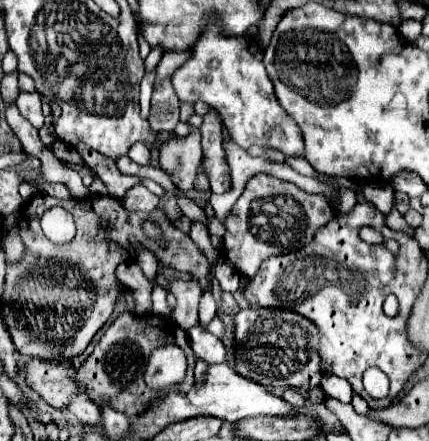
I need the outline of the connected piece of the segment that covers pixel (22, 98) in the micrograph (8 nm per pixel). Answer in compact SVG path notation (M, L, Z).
M20 93L16 99L16 107L20 109L20 113L36 127L40 129L44 125L44 115L42 115L42 107L40 107L40 95L34 93Z

